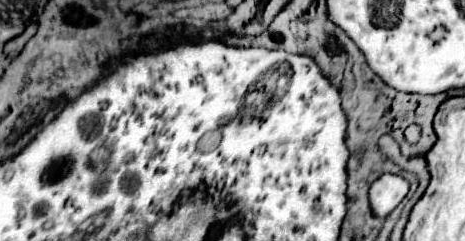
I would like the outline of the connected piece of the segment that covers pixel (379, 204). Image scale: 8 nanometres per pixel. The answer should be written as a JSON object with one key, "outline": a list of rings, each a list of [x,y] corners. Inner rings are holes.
{"outline":[[[383,174],[377,182],[373,182],[369,190],[369,200],[373,206],[373,214],[379,218],[389,216],[397,204],[407,196],[409,180],[395,174]]]}

